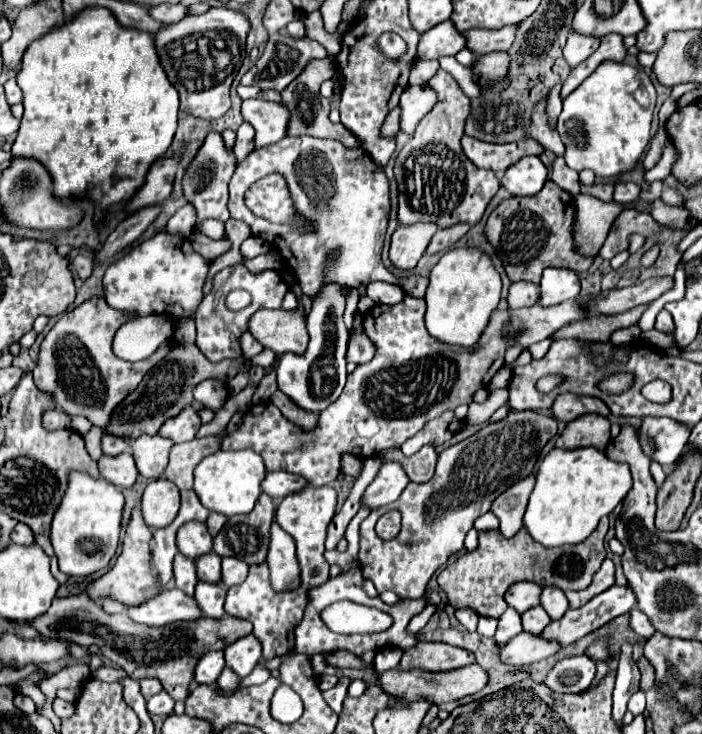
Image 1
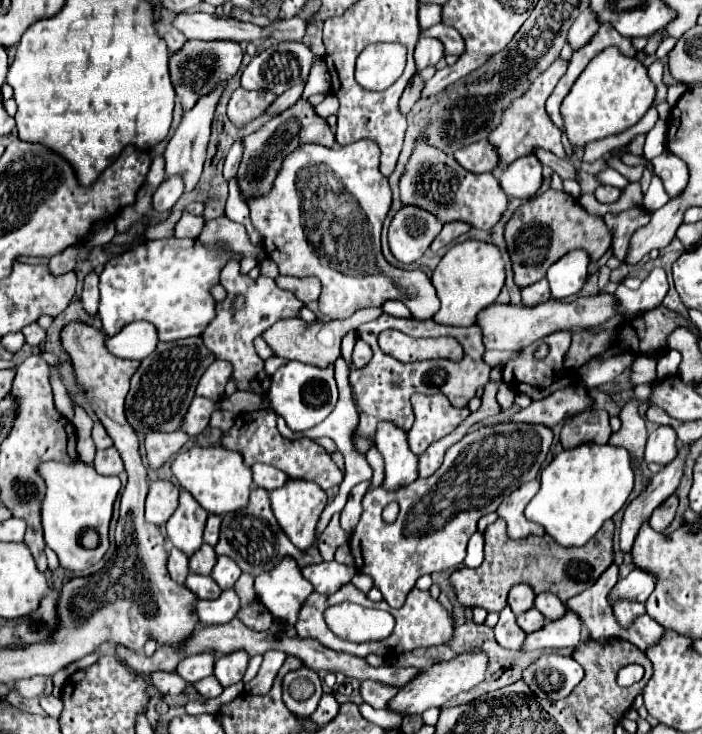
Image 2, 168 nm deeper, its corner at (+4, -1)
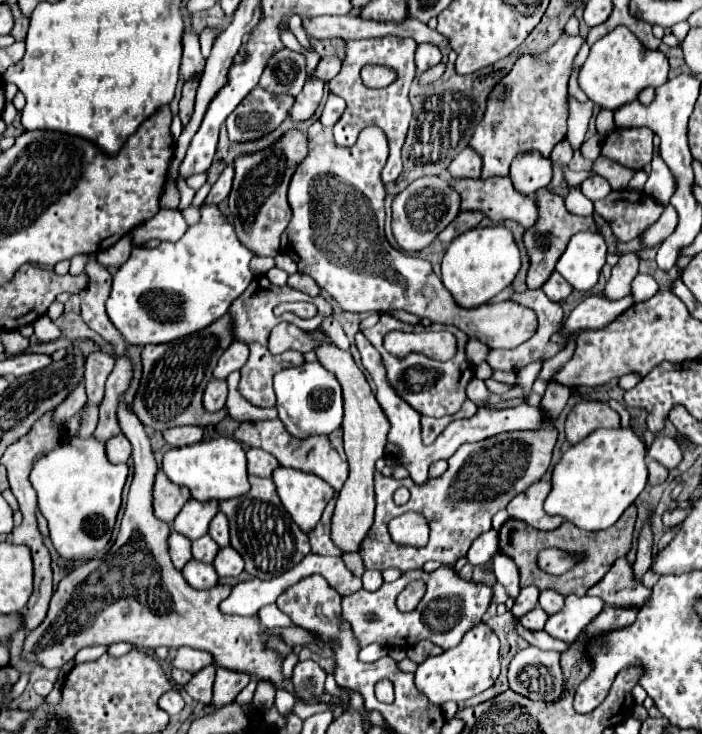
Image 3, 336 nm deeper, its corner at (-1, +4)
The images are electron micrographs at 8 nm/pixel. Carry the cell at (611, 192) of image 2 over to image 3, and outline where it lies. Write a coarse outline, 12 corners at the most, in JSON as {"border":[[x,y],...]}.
{"border":[[590,176],[582,182],[586,198],[602,200],[612,192],[602,176]]}

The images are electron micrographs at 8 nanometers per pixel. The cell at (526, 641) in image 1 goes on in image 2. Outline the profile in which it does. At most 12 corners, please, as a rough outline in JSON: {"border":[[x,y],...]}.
{"border":[[573,611],[529,633],[523,651],[565,649],[579,643]]}

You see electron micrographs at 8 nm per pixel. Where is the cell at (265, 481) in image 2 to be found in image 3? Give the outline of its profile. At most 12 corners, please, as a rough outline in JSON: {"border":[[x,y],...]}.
{"border":[[258,448],[246,452],[248,472],[270,478],[278,468],[272,454]]}

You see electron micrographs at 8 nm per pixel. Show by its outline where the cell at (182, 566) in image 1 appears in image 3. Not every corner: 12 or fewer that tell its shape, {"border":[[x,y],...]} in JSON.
{"border":[[176,530],[168,536],[172,564],[182,570],[190,554],[190,540]]}

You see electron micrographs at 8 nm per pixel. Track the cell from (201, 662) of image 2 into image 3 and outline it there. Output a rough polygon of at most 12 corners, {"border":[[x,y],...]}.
{"border":[[178,648],[174,668],[198,672],[212,664],[204,650]]}

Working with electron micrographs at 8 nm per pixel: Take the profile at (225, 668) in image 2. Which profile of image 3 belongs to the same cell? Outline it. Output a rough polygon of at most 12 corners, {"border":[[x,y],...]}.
{"border":[[216,670],[212,706],[236,700],[250,676]]}

